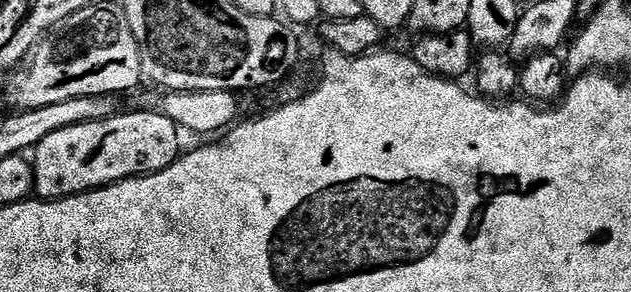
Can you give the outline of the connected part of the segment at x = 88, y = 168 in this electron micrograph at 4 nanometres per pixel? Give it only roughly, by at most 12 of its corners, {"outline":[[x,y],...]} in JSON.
{"outline":[[155,110],[66,126],[32,160],[35,195],[65,200],[153,176],[182,132]]}

